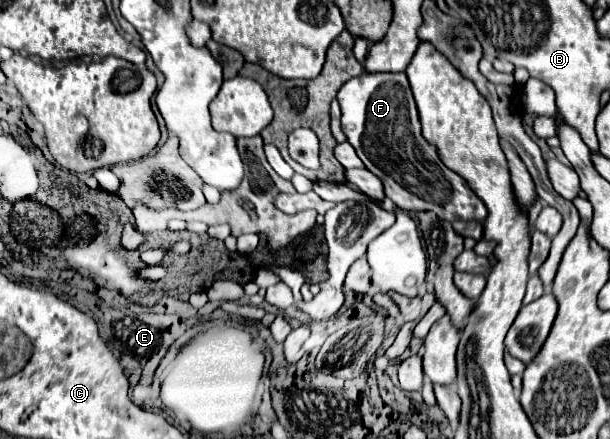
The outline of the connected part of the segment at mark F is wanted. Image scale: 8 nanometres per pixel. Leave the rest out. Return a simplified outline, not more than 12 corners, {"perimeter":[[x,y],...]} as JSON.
{"perimeter":[[363,72],[337,100],[347,142],[407,212],[485,220],[421,136],[405,72]]}

